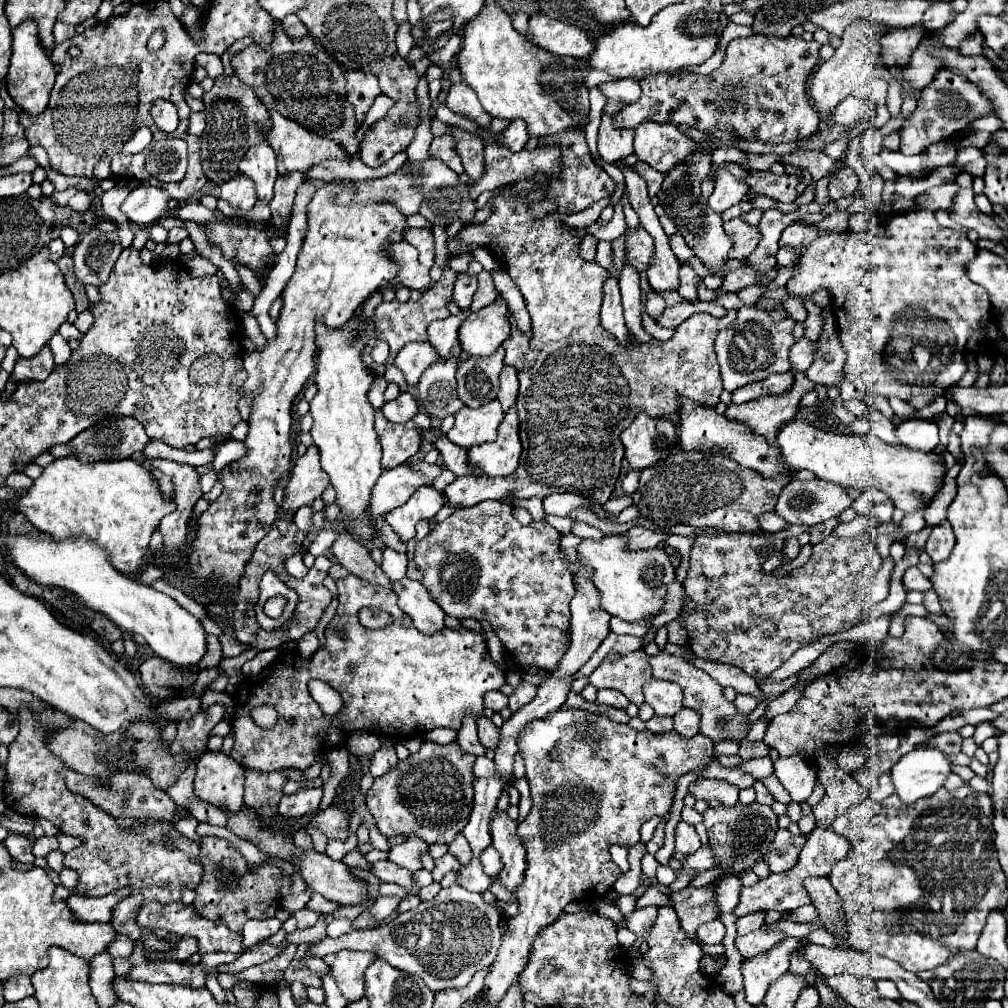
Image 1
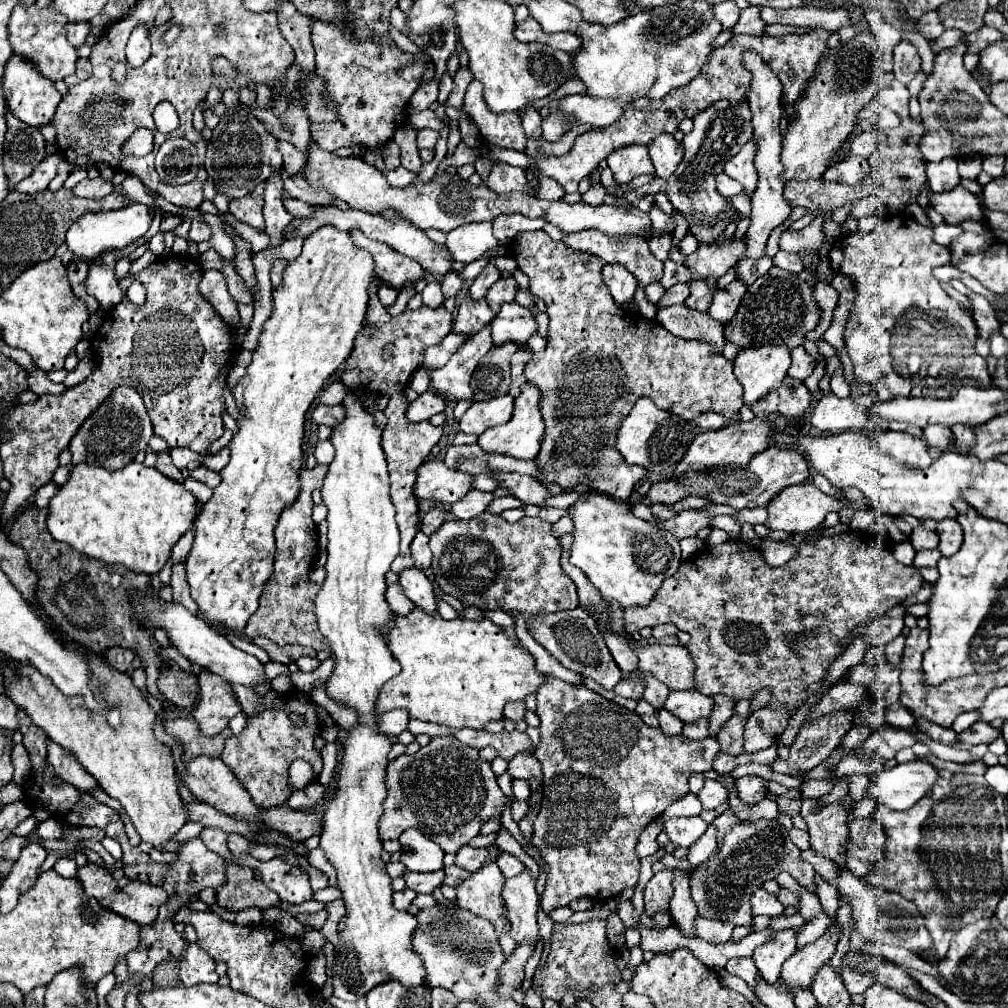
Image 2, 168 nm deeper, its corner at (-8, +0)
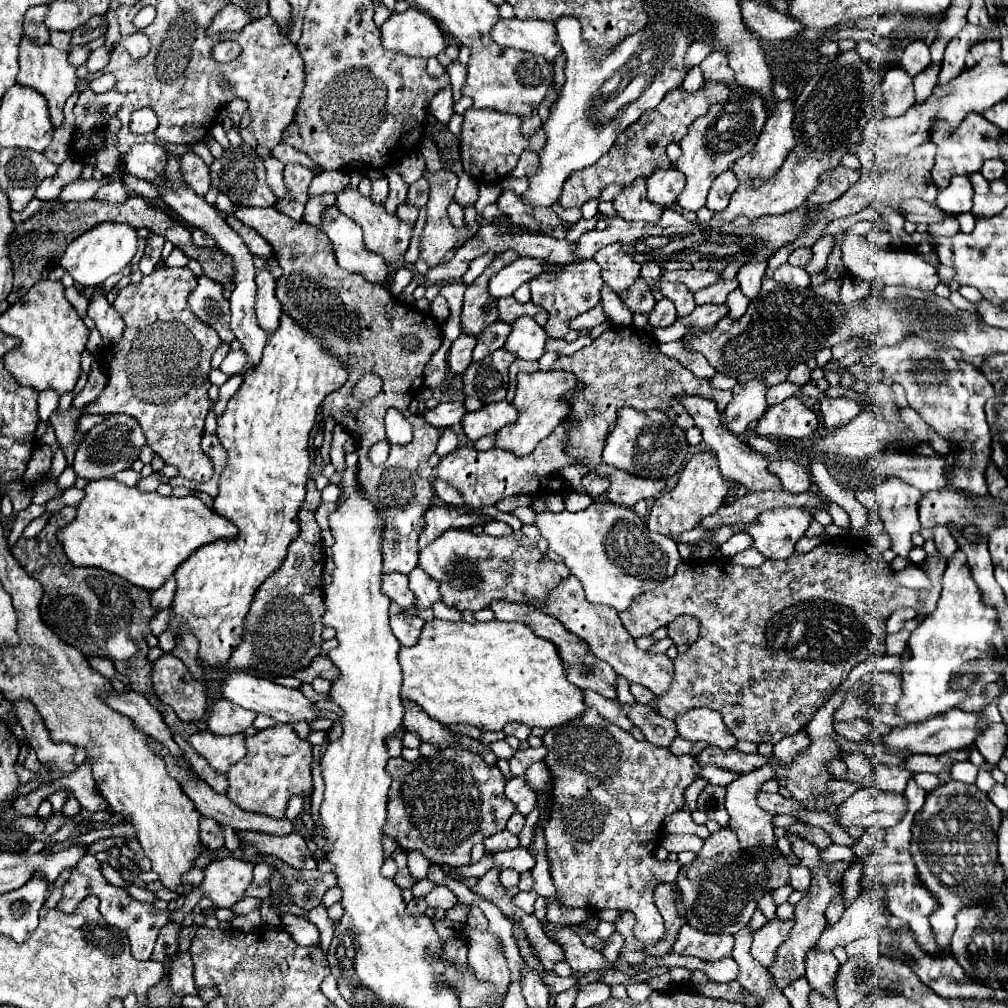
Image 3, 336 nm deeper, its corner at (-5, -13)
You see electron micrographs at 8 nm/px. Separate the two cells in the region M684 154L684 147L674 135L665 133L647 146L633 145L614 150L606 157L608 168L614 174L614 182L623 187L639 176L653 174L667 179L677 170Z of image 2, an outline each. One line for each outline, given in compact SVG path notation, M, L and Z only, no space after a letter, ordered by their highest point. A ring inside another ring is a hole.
M670 133L657 136L648 149L655 176L660 179L667 179L676 172L684 154L684 147Z
M633 145L614 150L605 160L614 174L614 182L620 187L629 185L639 176L655 175L647 146Z

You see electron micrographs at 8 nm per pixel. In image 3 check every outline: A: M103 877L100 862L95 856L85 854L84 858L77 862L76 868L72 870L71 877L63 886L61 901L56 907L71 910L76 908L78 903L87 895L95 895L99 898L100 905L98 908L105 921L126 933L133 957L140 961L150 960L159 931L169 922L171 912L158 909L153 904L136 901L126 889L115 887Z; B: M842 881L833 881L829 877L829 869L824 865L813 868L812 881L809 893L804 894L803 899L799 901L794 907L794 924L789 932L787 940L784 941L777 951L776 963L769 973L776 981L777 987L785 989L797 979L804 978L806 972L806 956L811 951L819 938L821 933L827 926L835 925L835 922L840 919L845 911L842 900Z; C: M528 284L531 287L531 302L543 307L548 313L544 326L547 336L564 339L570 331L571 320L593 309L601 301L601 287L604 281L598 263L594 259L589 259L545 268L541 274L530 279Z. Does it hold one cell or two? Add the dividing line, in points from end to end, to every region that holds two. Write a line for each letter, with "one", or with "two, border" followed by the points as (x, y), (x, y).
A: one
B: two, border (840, 895), (824, 910), (828, 925)
C: one

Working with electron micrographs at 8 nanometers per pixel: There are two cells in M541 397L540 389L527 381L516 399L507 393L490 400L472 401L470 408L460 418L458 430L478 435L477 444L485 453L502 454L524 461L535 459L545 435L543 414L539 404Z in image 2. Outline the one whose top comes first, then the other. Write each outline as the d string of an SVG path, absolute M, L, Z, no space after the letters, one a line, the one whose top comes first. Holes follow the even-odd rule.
M527 381L521 387L521 393L514 400L512 418L504 425L494 426L480 434L478 446L485 453L497 453L514 459L529 461L535 459L540 452L541 441L545 435L543 414L541 414L540 400L542 394L535 384Z
M507 393L490 400L472 401L470 408L460 418L458 430L479 437L485 430L508 423L512 418L514 400Z

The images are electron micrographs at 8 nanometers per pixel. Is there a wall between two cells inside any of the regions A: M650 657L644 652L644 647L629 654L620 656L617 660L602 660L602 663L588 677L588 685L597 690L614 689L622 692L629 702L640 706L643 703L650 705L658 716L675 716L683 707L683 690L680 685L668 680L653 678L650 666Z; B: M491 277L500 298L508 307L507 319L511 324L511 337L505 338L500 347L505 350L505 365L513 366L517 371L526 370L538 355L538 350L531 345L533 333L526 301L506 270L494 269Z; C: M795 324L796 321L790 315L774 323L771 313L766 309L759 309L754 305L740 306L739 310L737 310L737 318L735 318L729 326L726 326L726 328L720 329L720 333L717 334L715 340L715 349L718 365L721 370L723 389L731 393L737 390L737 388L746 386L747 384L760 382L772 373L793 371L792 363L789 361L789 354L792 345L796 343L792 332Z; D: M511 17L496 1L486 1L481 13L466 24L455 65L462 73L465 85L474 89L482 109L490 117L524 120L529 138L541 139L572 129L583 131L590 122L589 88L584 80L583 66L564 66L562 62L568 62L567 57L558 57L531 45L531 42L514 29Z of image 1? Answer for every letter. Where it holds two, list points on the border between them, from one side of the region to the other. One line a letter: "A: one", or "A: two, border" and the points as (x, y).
A: two, border (652, 676), (641, 687), (645, 702)
B: two, border (508, 308), (513, 313), (517, 327), (521, 331), (530, 332)
C: one
D: one

